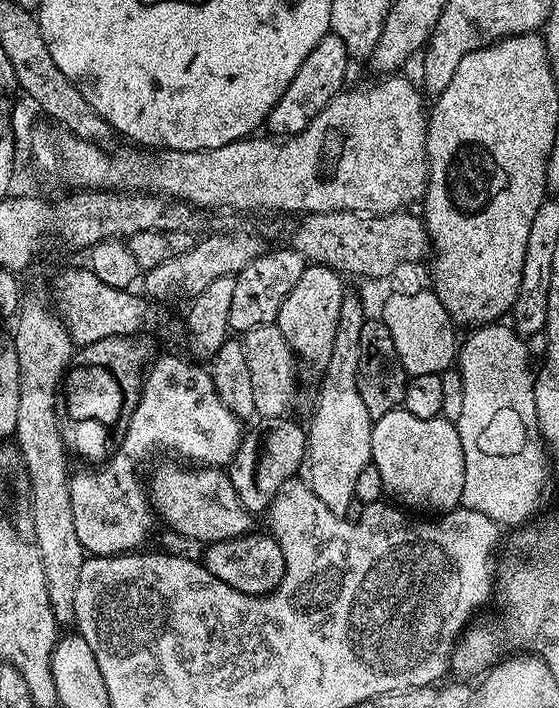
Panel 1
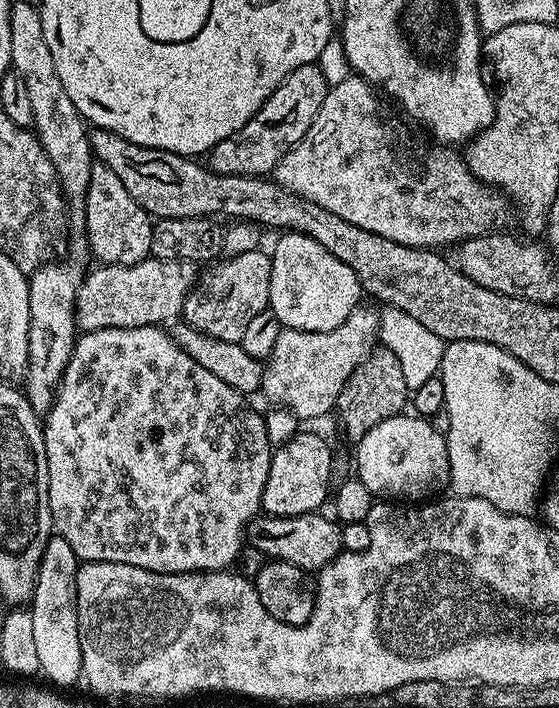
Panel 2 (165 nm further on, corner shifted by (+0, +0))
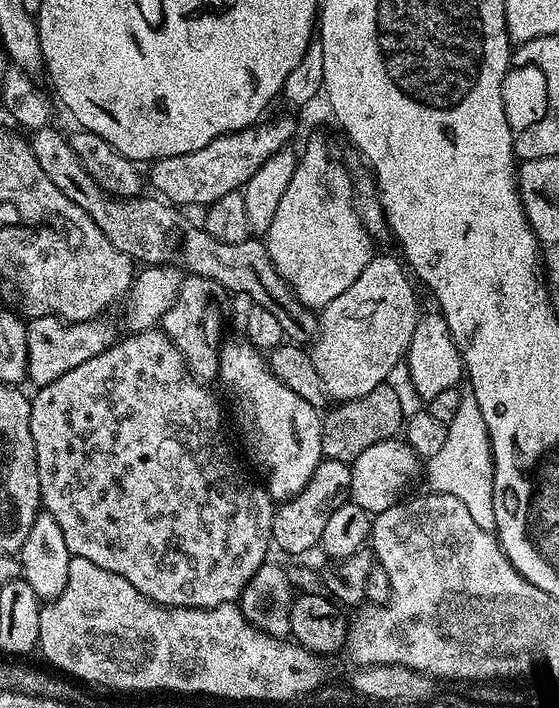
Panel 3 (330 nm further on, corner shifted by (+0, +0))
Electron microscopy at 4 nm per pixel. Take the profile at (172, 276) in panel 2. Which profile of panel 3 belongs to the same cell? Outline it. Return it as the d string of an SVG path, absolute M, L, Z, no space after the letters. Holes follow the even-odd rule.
M33 316L26 324L26 350L28 351L27 383L36 388L45 388L54 378L62 378L66 370L98 358L118 339L118 333L108 318L97 318L86 322L62 322L59 316Z

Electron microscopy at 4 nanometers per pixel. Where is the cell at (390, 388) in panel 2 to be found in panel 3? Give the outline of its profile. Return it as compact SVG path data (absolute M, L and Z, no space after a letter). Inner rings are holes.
M387 382L374 386L374 390L370 390L370 394L362 394L362 398L346 400L332 407L336 408L327 409L328 417L320 428L320 448L327 459L346 465L351 465L362 454L362 450L374 446L374 442L399 437L406 419L397 395Z

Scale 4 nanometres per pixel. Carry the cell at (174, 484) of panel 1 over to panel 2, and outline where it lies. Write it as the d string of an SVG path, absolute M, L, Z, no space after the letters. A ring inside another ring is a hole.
M320 512L297 516L261 514L248 523L247 543L253 544L268 560L290 562L290 566L298 566L306 573L319 573L343 549L341 525L331 515L324 515Z

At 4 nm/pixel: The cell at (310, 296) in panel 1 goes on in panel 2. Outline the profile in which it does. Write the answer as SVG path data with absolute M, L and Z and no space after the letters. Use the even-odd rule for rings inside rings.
M284 232L281 240L270 248L272 265L270 266L270 298L268 308L278 318L278 322L285 328L306 330L307 332L329 332L338 330L350 318L353 310L361 307L362 289L354 270L346 266L346 262L338 262L326 246L320 246L302 232Z

